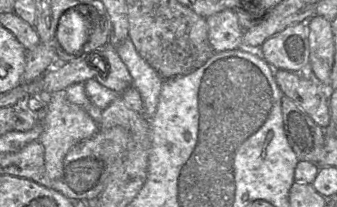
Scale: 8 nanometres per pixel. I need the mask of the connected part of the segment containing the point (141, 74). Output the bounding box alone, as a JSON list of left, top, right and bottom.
[116,38,164,119]

